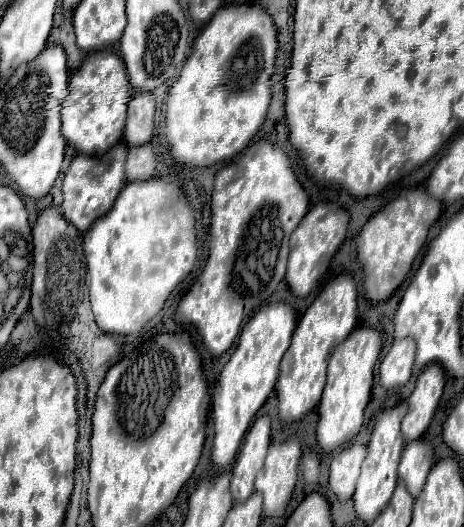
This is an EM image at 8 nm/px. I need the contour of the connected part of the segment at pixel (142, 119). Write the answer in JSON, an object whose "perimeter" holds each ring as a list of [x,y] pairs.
{"perimeter":[[[138,92],[132,96],[128,106],[128,120],[124,140],[128,146],[142,146],[150,142],[154,134],[156,100],[152,92]]]}

